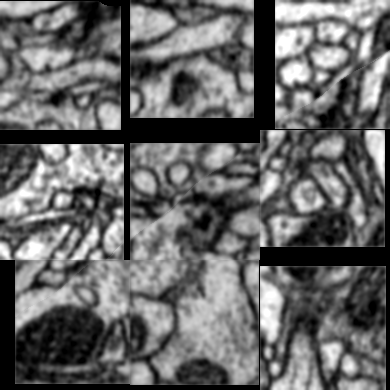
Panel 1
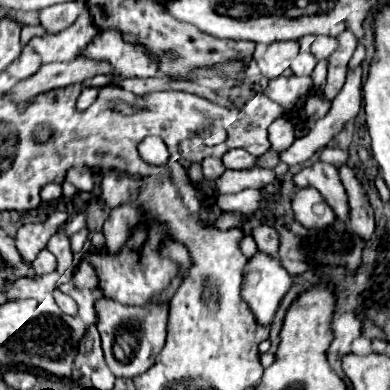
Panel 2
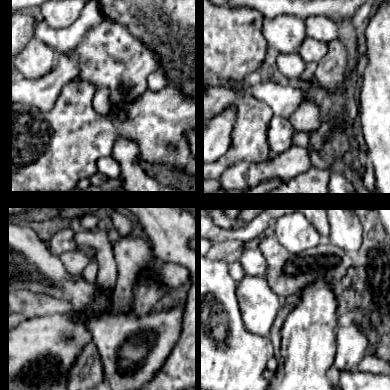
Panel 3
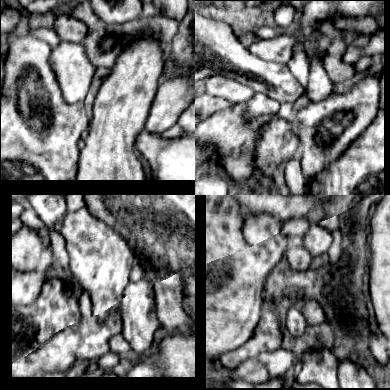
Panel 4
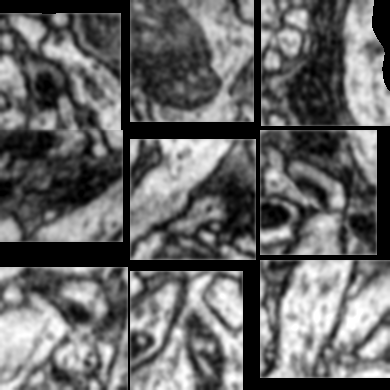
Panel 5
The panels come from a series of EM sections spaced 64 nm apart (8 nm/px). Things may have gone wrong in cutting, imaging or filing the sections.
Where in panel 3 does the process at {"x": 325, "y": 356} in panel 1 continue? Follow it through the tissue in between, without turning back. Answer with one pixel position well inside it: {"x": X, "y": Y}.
{"x": 352, "y": 343}

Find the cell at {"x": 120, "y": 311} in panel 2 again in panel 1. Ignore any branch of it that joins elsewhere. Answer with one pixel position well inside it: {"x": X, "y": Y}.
{"x": 140, "y": 328}

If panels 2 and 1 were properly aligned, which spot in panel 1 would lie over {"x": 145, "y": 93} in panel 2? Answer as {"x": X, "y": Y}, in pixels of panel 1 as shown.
{"x": 134, "y": 82}

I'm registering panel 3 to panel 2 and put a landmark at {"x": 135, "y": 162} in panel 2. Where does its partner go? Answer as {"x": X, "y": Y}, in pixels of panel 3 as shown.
{"x": 155, "y": 160}

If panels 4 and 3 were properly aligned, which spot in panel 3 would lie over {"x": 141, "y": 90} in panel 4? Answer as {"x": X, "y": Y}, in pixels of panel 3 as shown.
{"x": 325, "y": 321}

